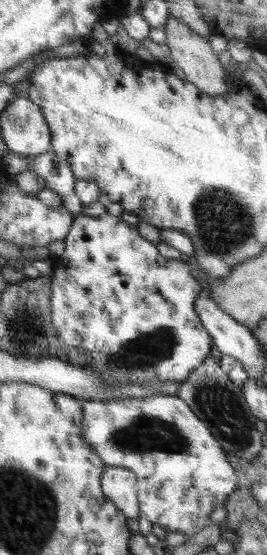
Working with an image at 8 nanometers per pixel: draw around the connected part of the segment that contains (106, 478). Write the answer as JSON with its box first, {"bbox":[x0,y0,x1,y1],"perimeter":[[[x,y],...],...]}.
{"bbox":[101,467,138,519],"perimeter":[[[106,467],[101,476],[101,488],[122,513],[131,519],[138,519],[138,501],[136,500],[136,474],[124,467]]]}

